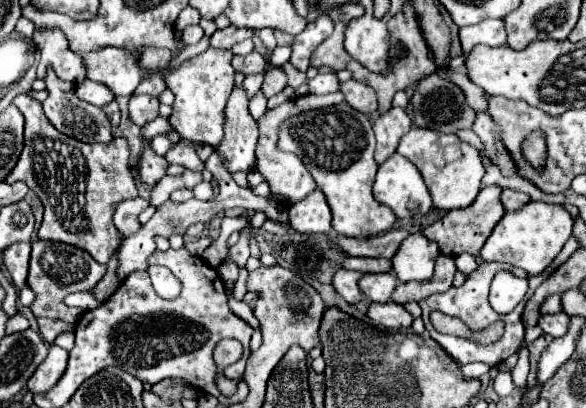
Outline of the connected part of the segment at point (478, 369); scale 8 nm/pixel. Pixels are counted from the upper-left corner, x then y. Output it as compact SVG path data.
M482 362L469 363L461 366L463 375L467 378L479 378L481 375L487 373L490 367Z

